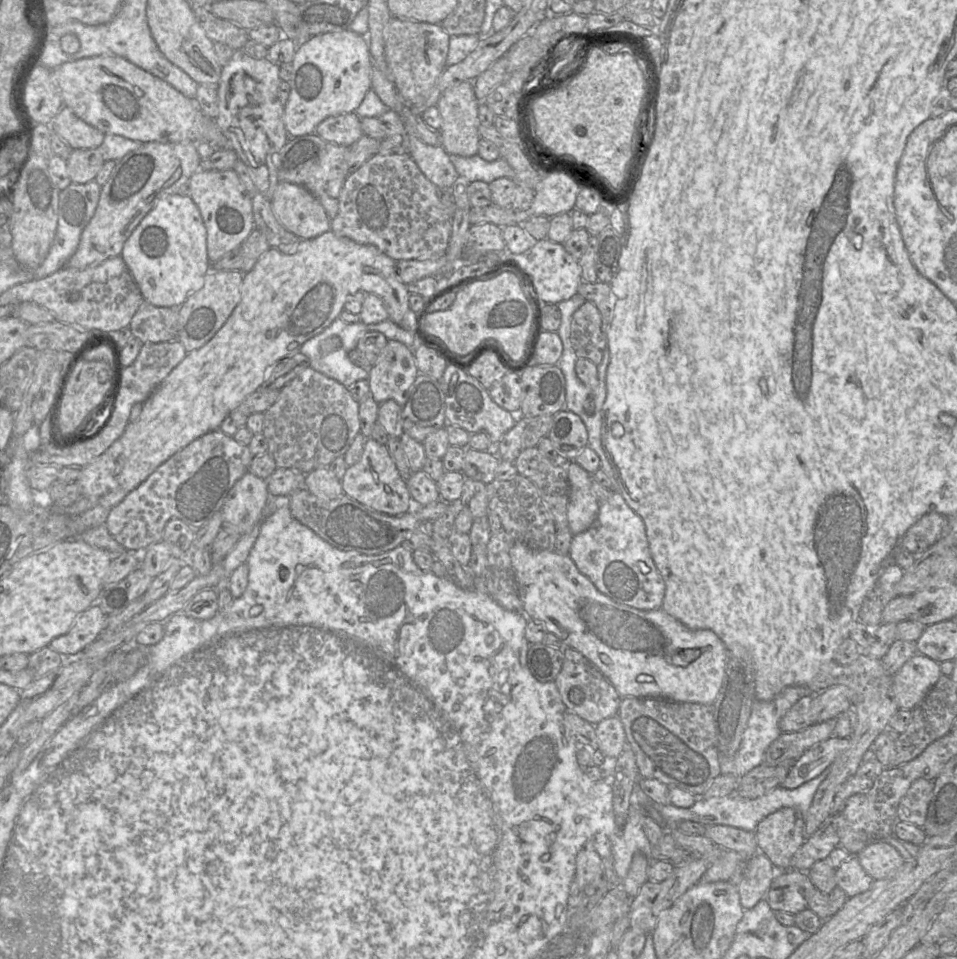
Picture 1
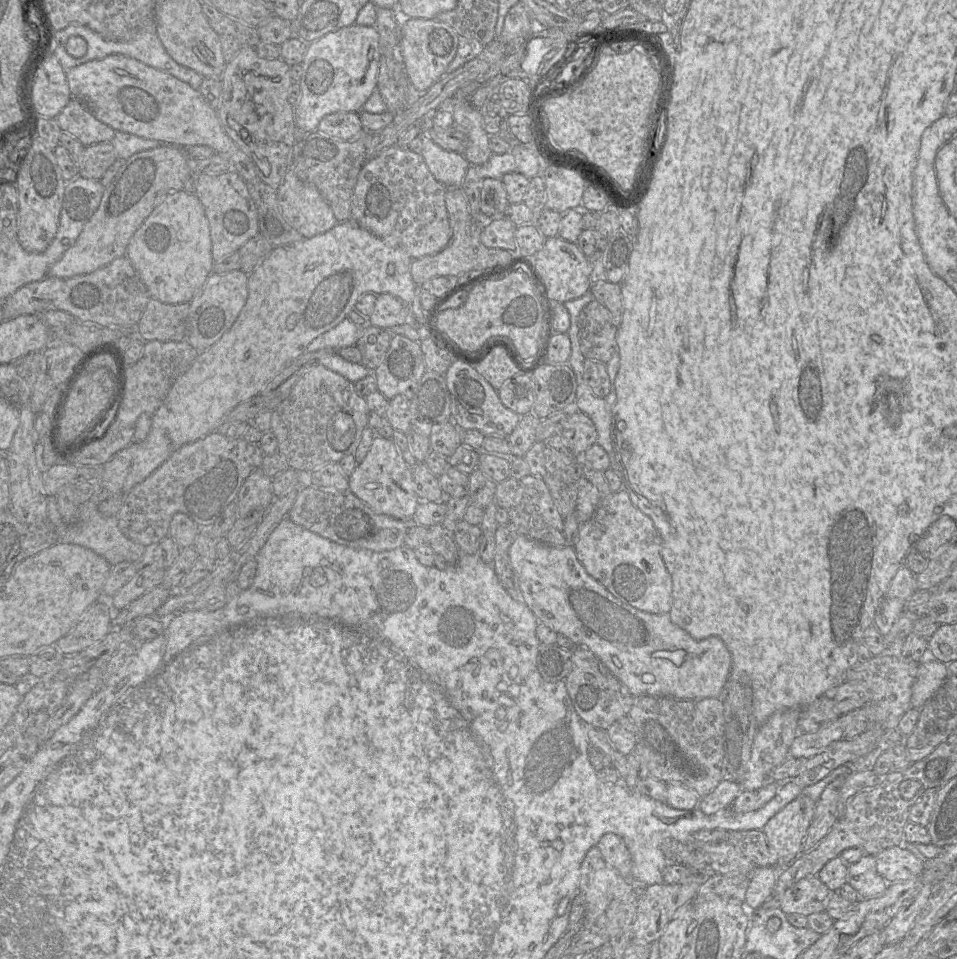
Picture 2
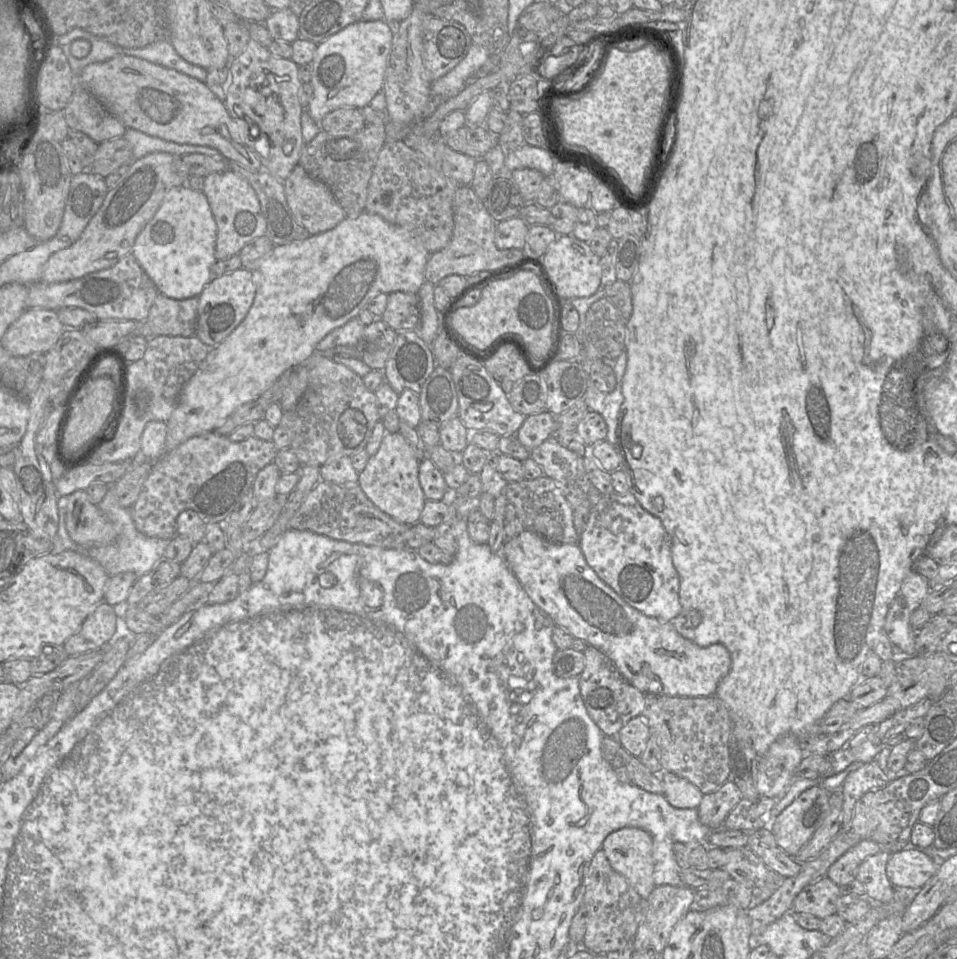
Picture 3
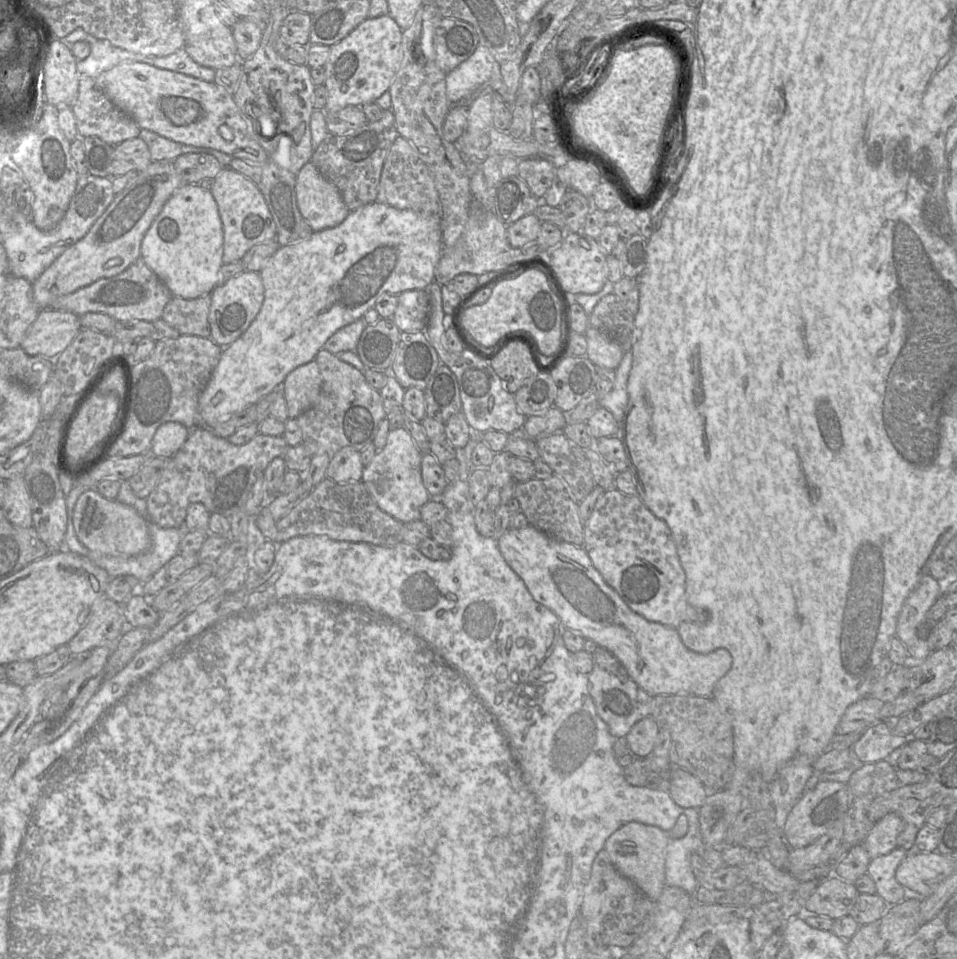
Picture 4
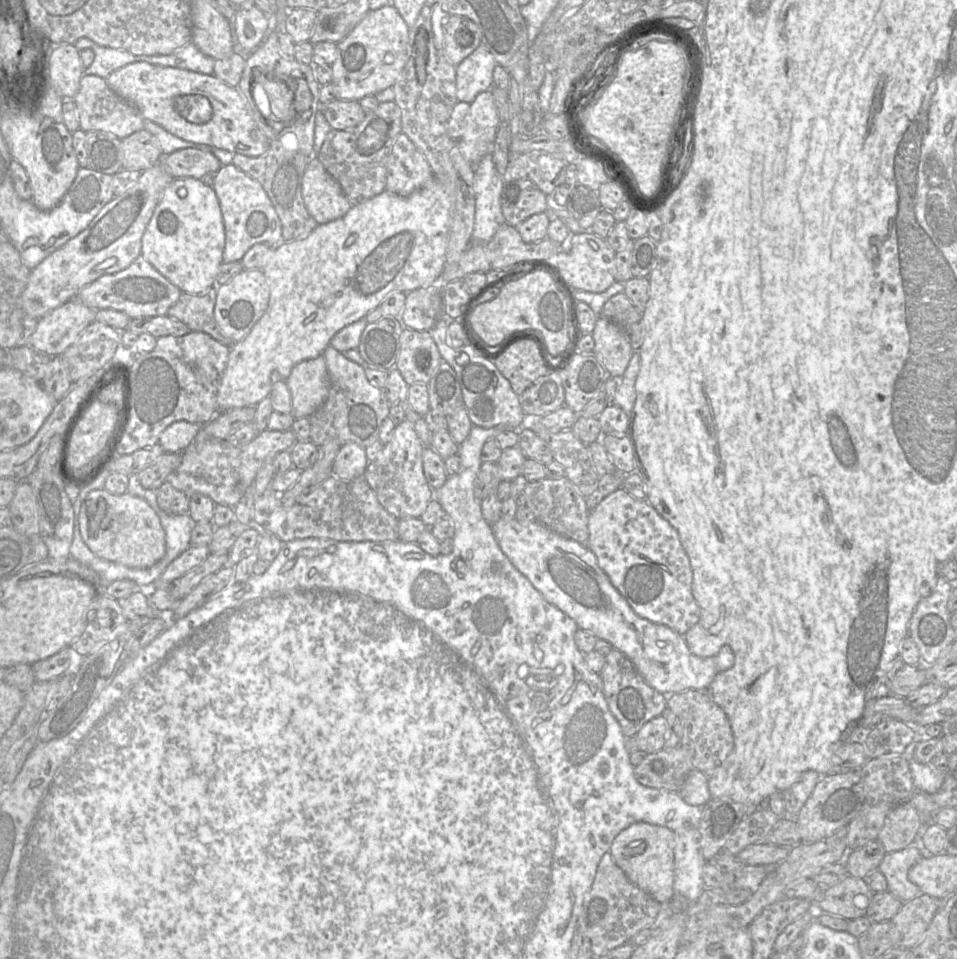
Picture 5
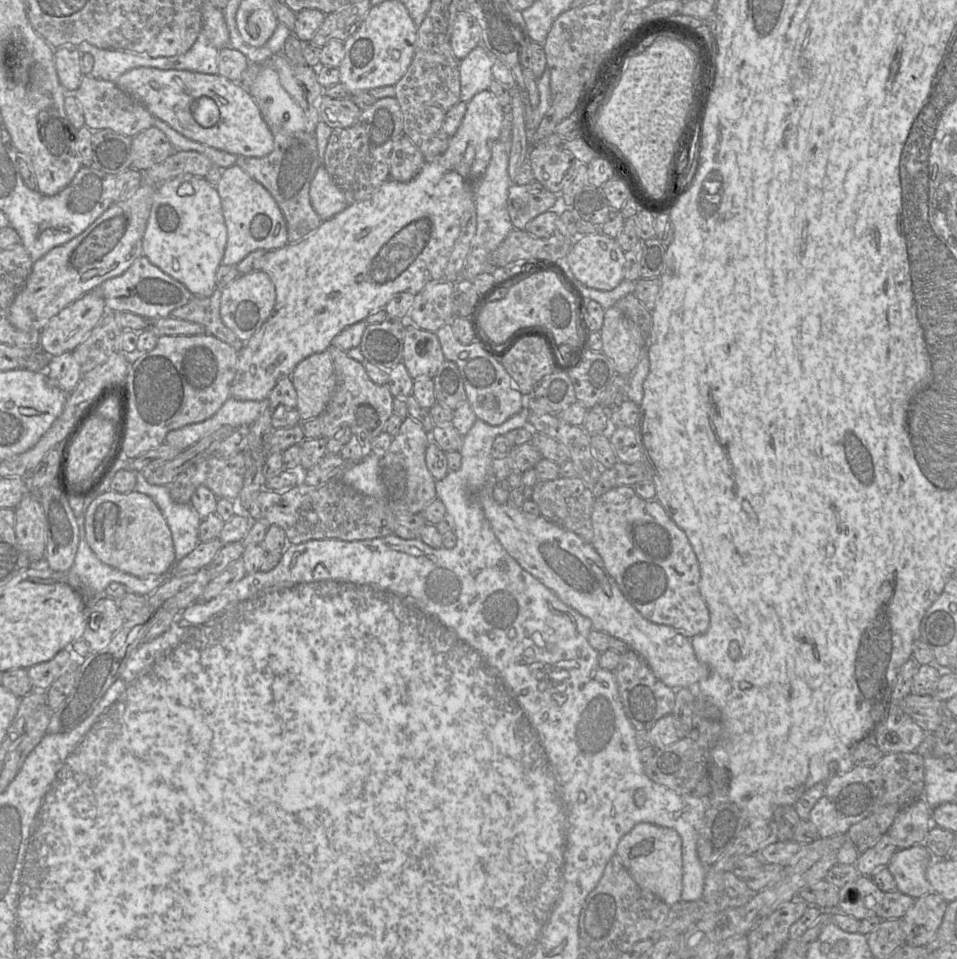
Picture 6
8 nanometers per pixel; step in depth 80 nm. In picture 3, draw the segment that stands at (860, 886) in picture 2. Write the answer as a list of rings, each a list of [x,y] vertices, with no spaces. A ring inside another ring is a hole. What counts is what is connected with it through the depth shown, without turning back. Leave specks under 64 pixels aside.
[[[880,852],[863,860],[857,871],[856,879],[864,884],[867,896],[882,903],[894,898],[895,888],[888,879],[886,865],[892,853]]]

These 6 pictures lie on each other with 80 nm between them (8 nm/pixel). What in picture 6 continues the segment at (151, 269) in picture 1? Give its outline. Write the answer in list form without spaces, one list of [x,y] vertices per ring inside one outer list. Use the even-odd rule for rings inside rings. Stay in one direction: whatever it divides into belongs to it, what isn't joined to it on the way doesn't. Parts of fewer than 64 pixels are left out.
[[[193,174],[180,175],[157,185],[143,236],[143,255],[151,263],[184,284],[194,296],[209,297],[217,288],[216,272],[222,264],[226,243],[227,227],[216,186],[210,184],[204,177]],[[184,182],[192,185],[194,189],[192,195],[178,194],[178,188]]]

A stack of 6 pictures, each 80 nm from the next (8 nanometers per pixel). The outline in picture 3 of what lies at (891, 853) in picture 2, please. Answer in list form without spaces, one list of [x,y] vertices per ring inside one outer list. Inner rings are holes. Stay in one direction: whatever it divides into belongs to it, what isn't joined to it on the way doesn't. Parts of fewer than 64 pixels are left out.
[[[900,850],[891,854],[886,873],[893,886],[921,889],[937,872],[939,863],[916,850]]]

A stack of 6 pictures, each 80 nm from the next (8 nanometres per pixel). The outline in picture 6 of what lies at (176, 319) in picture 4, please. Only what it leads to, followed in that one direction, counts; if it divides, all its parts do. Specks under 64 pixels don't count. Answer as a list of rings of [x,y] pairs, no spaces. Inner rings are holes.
[[[216,288],[209,297],[194,296],[186,305],[173,310],[170,316],[203,325],[208,334],[239,351],[245,342],[223,323],[220,300],[221,289]]]

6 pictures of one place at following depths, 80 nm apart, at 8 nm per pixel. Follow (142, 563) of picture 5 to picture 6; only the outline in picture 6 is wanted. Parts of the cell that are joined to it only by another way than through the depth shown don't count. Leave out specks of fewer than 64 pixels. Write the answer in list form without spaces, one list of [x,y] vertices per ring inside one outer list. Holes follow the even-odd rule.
[[[135,490],[97,495],[85,513],[86,540],[105,564],[136,577],[165,573],[175,559],[169,526],[154,500]]]

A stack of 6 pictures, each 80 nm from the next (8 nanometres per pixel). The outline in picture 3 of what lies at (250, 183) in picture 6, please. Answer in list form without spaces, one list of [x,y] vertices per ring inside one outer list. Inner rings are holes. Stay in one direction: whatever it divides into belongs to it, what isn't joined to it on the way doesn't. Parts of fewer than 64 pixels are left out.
[[[231,169],[204,177],[203,193],[208,199],[217,225],[215,256],[217,261],[239,254],[251,240],[266,234],[266,220],[255,190],[249,182]]]

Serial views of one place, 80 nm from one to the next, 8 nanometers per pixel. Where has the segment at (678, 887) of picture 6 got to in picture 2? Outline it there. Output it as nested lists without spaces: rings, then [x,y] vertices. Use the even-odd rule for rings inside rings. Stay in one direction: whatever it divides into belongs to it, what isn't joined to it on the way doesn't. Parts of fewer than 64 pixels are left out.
[[[614,833],[604,834],[597,843],[605,861],[622,877],[632,882],[632,856],[621,837]]]

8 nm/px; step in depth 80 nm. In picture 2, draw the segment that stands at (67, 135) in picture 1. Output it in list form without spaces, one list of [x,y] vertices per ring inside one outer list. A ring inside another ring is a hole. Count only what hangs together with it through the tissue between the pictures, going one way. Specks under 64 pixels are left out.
[[[71,98],[56,117],[63,132],[77,138],[84,146],[111,141],[115,130],[98,120],[77,98]]]

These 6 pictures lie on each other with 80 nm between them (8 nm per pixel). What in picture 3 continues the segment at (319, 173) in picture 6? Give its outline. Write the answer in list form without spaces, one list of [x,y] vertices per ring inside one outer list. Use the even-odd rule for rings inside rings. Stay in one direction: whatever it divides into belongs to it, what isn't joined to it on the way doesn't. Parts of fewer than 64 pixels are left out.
[[[300,165],[295,166],[284,180],[284,188],[296,221],[310,235],[333,229],[346,218],[330,188],[308,175]]]

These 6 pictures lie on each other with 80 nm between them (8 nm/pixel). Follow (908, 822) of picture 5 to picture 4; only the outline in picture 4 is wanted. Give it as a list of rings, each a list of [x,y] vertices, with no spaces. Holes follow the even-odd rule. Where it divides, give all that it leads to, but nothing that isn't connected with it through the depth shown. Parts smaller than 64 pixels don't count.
[[[889,813],[875,823],[861,845],[871,859],[887,854],[897,848],[897,838],[903,828],[902,818],[896,813]]]

